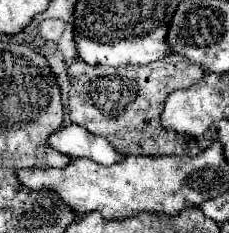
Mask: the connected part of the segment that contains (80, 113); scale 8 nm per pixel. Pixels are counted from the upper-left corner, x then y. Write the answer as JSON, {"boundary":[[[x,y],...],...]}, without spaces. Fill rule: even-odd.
{"boundary":[[[168,54],[156,64],[128,64],[120,68],[112,66],[90,66],[82,60],[74,60],[68,66],[68,114],[70,120],[84,126],[96,136],[104,136],[120,154],[190,154],[200,152],[196,138],[166,130],[158,120],[158,112],[166,100],[166,94],[178,88],[188,88],[204,76],[198,64],[192,64],[180,54]],[[146,146],[146,152],[142,152]]]}

